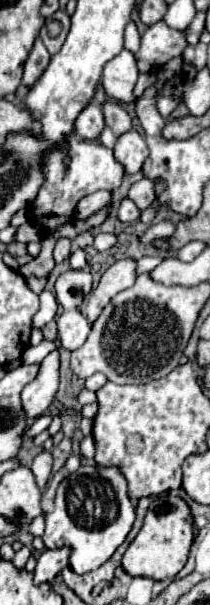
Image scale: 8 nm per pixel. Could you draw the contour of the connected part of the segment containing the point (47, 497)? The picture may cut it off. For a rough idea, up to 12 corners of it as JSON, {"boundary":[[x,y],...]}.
{"boundary":[[57,472],[42,494],[43,513],[53,510],[56,490],[64,479]]}

